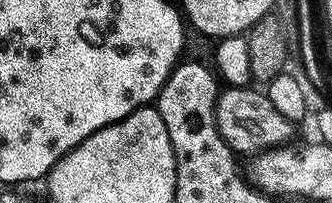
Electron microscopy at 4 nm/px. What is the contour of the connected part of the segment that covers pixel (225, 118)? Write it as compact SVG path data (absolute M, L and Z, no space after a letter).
M253 87L226 88L218 94L216 127L223 141L239 157L256 157L270 150L290 146L294 141L296 124L279 115L268 96Z

